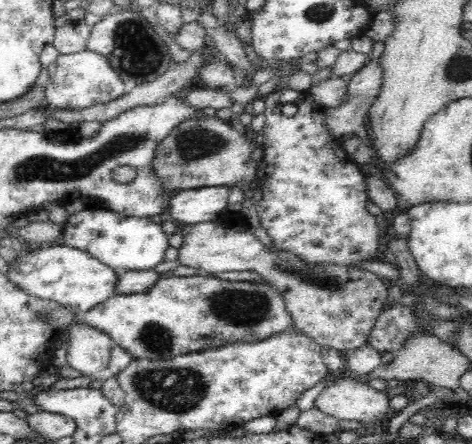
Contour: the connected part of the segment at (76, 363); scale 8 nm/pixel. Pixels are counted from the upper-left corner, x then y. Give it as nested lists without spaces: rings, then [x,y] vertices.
[[[81,324],[69,326],[67,364],[82,375],[98,375],[110,363],[112,339],[97,328]]]

